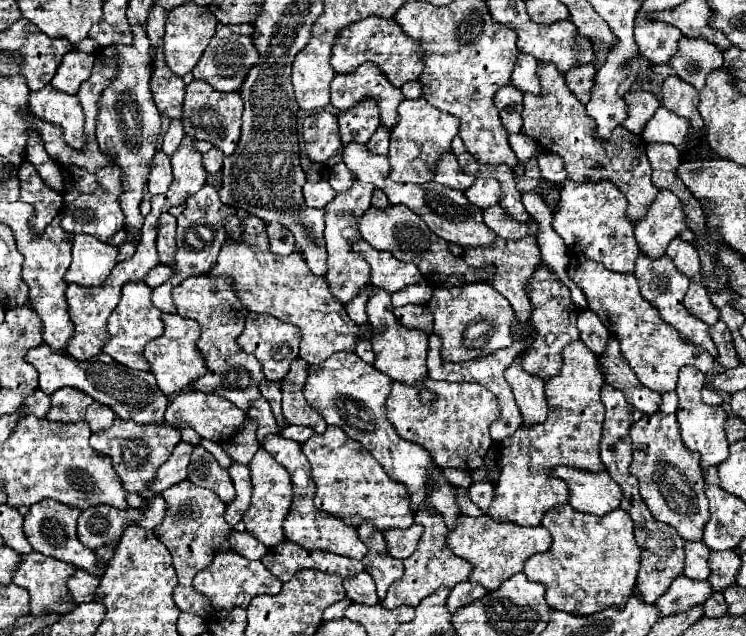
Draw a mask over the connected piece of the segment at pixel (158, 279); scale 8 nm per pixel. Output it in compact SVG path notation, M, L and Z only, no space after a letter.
M156 267L156 269L152 269L152 271L144 277L144 283L146 283L148 287L156 287L156 285L162 285L164 281L168 281L172 275L174 275L174 269L172 269L172 267Z

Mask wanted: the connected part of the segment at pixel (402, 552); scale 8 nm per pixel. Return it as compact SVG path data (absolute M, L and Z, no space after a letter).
M412 523L404 531L396 531L396 529L384 531L384 541L388 545L388 553L396 559L406 559L408 555L414 553L420 535L422 535L422 527L416 523Z

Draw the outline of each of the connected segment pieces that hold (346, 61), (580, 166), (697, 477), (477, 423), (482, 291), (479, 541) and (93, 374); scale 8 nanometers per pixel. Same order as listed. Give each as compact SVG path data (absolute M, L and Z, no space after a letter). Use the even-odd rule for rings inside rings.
M366 17L366 19L360 19L356 23L340 29L336 43L332 47L330 65L332 65L334 73L348 75L348 73L356 71L356 67L360 67L362 63L368 63L368 61L378 65L394 87L402 87L406 81L418 79L422 73L422 67L424 67L420 43L410 39L408 35L404 35L394 19L382 19L382 17Z
M538 63L538 75L542 83L542 95L524 95L524 127L522 133L536 139L544 149L558 153L568 171L568 179L572 181L612 181L628 199L628 219L638 223L644 219L652 199L656 199L658 189L652 185L650 175L652 167L646 157L644 139L624 131L624 127L616 127L616 135L610 139L596 139L596 123L588 119L584 105L568 91L564 77L558 73L556 65Z
M648 415L630 429L634 459L630 471L640 481L640 495L656 521L674 527L682 539L700 541L702 529L710 519L708 499L704 495L704 475L700 471L700 457L688 451L676 427L676 415Z
M430 377L416 385L392 381L392 391L386 399L386 411L388 421L404 441L424 447L438 467L452 467L462 471L476 471L484 463L486 451L492 445L488 427L500 415L496 397L478 383L450 383L434 381ZM420 389L432 391L434 401L420 403ZM436 413L444 421L436 421Z
M470 283L452 289L436 287L432 299L428 301L428 309L434 315L434 333L442 341L444 361L472 361L504 349L512 343L512 305L506 297L502 297L498 291L494 291L494 287L488 287L486 283Z
M460 515L456 529L448 535L448 547L454 555L466 559L474 565L470 573L472 583L480 583L484 589L494 591L500 587L502 581L510 579L514 573L520 573L524 561L536 553L544 553L550 547L550 533L546 527L520 527L514 523L498 523L488 515L482 517L468 517Z
M40 343L40 347L34 347L32 351L28 351L28 355L24 359L28 359L28 363L32 363L36 367L36 371L40 373L40 389L46 395L52 395L54 391L58 391L62 387L76 387L76 389L88 393L90 397L98 399L100 403L112 407L112 411L124 421L134 421L138 425L164 423L164 411L168 407L168 399L166 399L166 395L162 395L158 391L156 379L150 371L128 369L128 367L116 363L106 353L100 353L88 361L78 361L78 359L72 359L70 355L62 355L62 353L48 349L44 343Z

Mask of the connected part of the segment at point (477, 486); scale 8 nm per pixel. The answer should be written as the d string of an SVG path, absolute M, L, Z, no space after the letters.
M472 483L468 487L468 497L472 499L472 503L476 503L482 511L486 511L492 503L492 497L494 497L494 487L490 483Z

